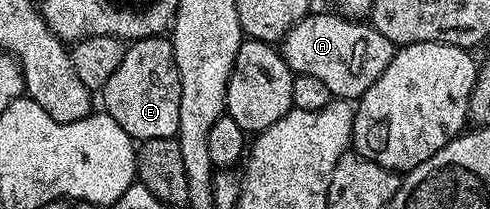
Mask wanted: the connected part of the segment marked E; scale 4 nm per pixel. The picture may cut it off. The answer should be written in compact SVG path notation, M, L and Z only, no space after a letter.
M160 35L130 42L117 71L101 90L101 97L102 108L136 142L175 137L181 115L181 79L170 40Z

